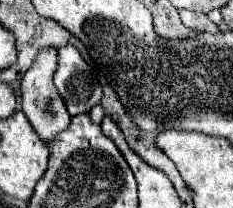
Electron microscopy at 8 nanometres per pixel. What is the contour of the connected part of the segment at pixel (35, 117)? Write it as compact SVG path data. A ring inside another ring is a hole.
M43 47L31 69L25 73L21 81L21 103L23 103L23 113L31 121L33 129L43 141L51 141L59 131L67 129L71 123L69 111L65 111L65 105L61 103L61 95L57 95L57 87L53 87L53 75L57 71L57 49L55 47Z

